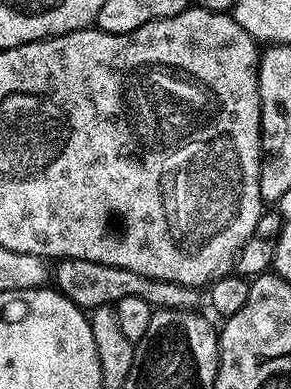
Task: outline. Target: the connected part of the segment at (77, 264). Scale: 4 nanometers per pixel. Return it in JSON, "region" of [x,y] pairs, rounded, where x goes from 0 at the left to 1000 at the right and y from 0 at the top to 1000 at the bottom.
{"region":[[[210,663],[182,684],[182,735],[223,758],[254,787],[289,802],[330,797],[340,787],[392,789],[395,779],[430,771],[430,761],[485,761],[526,792],[550,797],[667,799],[684,776],[687,748],[667,735],[595,730],[581,720],[502,715],[471,699],[443,699],[430,689],[402,689],[375,679],[347,679],[320,668],[265,668]]]}

